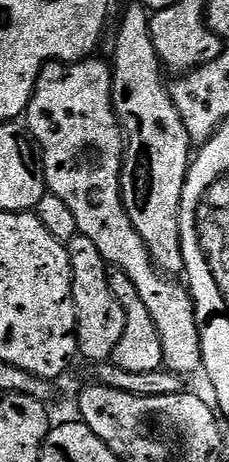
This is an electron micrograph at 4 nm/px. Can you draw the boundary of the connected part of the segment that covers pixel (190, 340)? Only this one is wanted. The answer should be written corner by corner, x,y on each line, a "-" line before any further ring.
97,57
81,59
79,63
49,63
40,69
36,78
36,88
32,90
32,100
26,112
26,131
38,148
38,162
42,168
45,188
63,201
74,213
78,221
79,234
90,237
102,253
109,268
126,273
142,297
142,305
150,309
154,317
154,329
158,329
158,341
162,343
162,357
167,370
185,377
191,377
201,370
204,358
200,348
200,327
196,323
196,305
183,282
169,277
154,265
142,237
130,225
124,203
120,200
120,166
124,156
124,139
116,124
116,114
112,108
112,69
107,62

